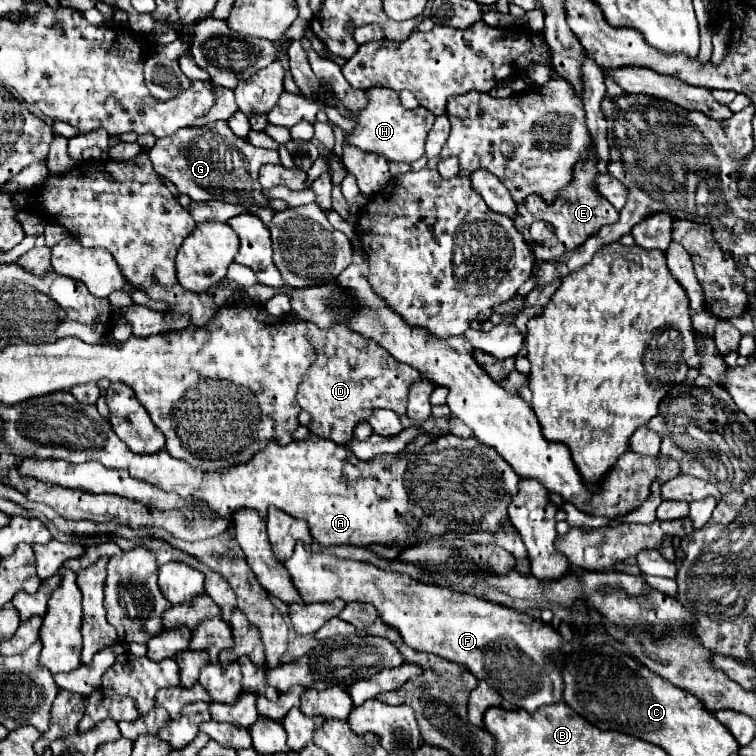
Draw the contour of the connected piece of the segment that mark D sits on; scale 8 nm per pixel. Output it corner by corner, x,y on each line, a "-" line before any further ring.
309,322
307,336
317,352
317,360
309,366
309,376
299,384
297,402
311,414
311,434
337,444
347,444
353,438
353,428
369,418
369,410
381,406
397,412
399,416
405,414
409,386
421,378
417,370
397,362
373,340
351,332
343,324
321,330

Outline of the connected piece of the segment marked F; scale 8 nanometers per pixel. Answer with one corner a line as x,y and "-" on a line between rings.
301,542
285,562
285,568
305,602
333,602
341,598
345,602
373,604
383,622
399,630
407,646
465,664
479,680
489,682
505,700
519,708
535,712
543,704
561,702
561,634
551,624
471,594
453,594
413,580
407,574
381,570
367,562
341,560
327,552
309,554

